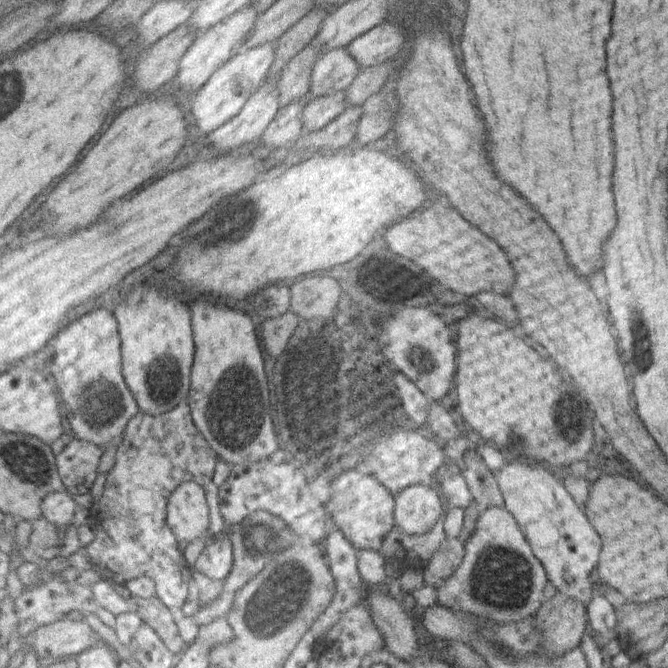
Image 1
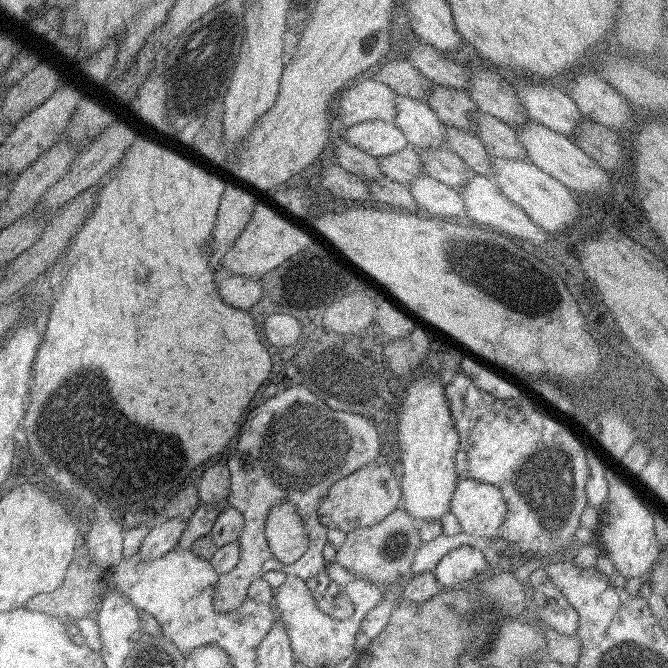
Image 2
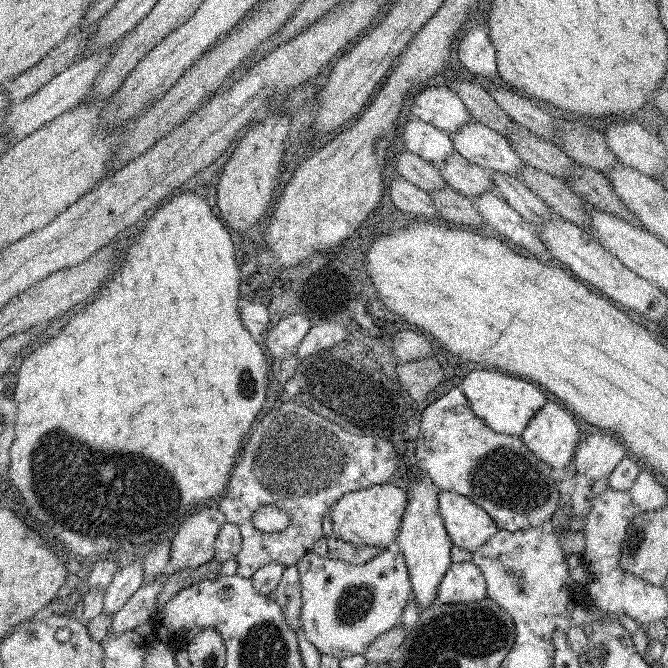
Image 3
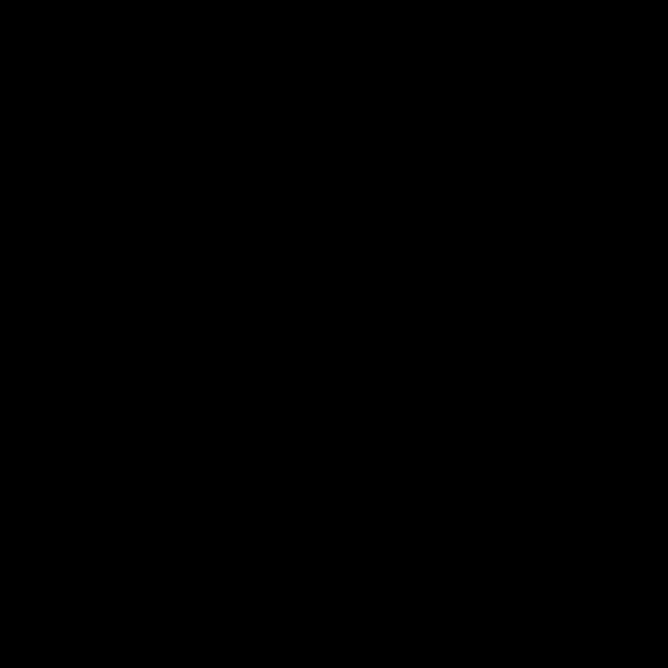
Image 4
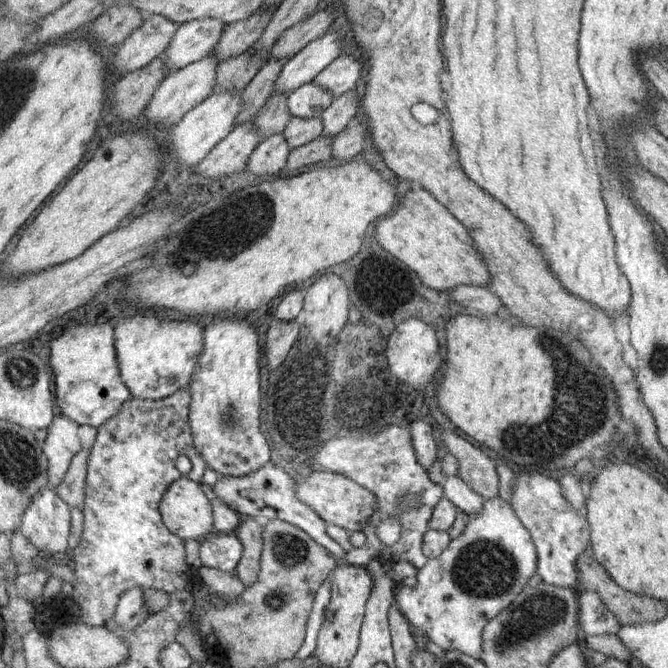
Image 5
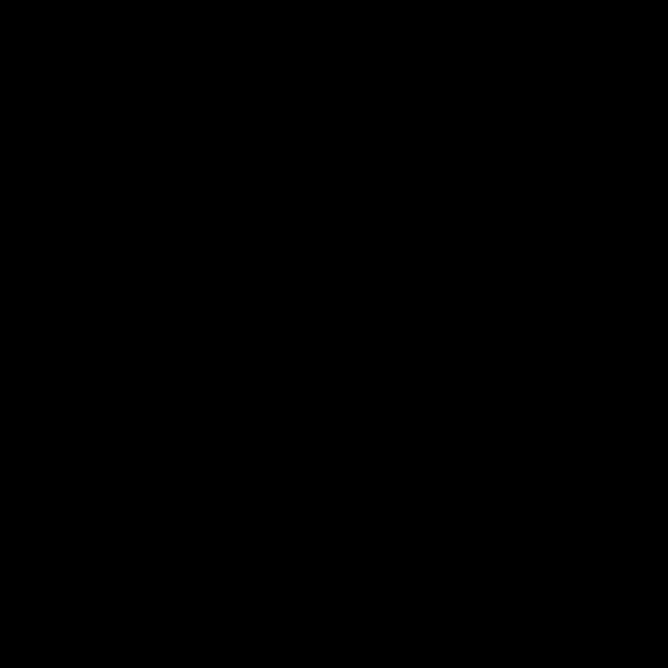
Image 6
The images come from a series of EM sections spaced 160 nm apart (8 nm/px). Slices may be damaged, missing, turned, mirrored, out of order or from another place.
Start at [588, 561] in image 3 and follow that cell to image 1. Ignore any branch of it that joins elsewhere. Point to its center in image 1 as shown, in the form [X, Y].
[59, 508]

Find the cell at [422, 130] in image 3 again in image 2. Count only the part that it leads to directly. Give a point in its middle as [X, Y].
[381, 139]

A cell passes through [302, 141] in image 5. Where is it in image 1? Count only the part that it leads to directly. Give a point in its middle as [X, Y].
[317, 114]

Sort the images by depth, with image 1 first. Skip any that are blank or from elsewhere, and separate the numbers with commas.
1, 5, 2, 3

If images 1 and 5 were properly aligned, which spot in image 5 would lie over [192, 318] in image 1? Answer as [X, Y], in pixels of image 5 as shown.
[201, 310]

